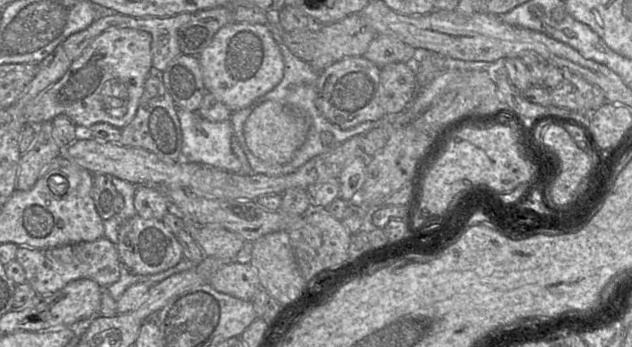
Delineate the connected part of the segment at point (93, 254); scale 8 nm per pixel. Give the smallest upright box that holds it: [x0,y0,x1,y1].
[17,236,121,295]

